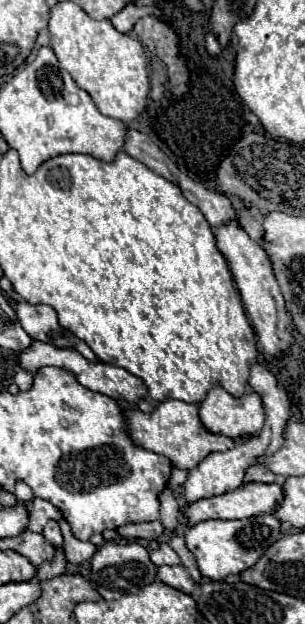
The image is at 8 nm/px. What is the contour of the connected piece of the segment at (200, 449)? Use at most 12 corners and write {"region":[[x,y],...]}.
{"region":[[166,400],[152,414],[126,410],[138,446],[184,470],[230,440],[208,434],[198,404]]}

